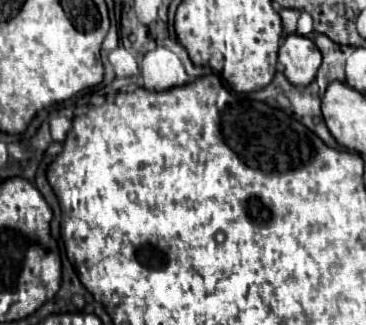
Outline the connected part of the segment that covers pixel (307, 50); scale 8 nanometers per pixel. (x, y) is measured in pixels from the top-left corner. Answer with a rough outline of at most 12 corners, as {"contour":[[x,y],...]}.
{"contour":[[290,34],[278,52],[290,84],[316,80],[322,54]]}

